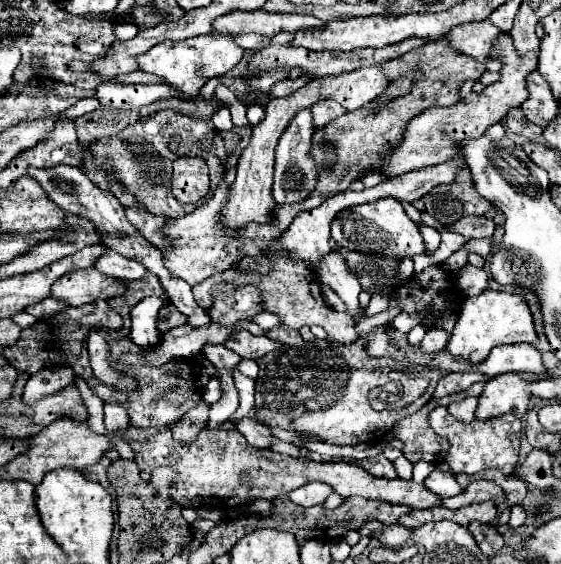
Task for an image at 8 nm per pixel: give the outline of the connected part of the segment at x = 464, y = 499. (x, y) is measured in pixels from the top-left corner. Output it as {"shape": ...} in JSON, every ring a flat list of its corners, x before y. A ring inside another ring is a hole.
{"shape":[[475,481,471,483,465,493,461,495,455,495,455,497,442,497,441,507,445,509,461,509,465,505,471,505,471,503,479,503,479,501,495,501,495,503,501,503,505,499,503,491,499,487,495,487,495,483,491,481]]}

